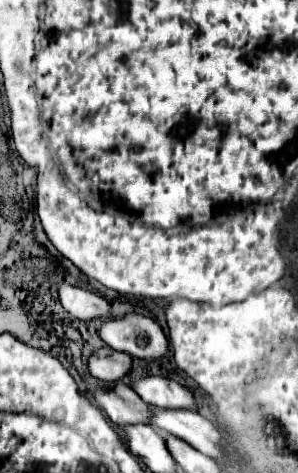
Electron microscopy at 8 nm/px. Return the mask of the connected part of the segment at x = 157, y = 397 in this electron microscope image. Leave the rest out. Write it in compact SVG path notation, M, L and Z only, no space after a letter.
M144 377L132 383L132 389L152 407L158 409L190 409L198 411L194 393L166 377Z

